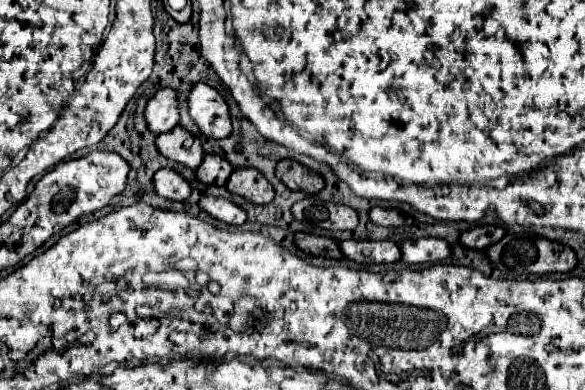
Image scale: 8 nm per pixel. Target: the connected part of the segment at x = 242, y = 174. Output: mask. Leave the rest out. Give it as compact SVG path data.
M243 167L243 169L235 169L227 181L227 189L235 195L241 195L253 203L271 203L275 197L273 185L265 179L265 175L261 175L261 171L253 169L253 167Z

